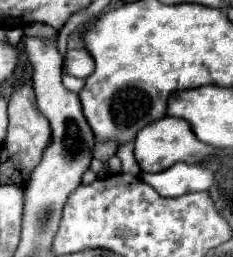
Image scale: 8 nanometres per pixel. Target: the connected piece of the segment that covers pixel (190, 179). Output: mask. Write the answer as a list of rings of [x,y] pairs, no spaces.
[[[173,164],[171,168],[149,174],[143,172],[141,180],[147,182],[159,196],[175,198],[189,192],[203,192],[211,188],[211,180],[215,180],[215,174],[205,168],[205,164]]]

